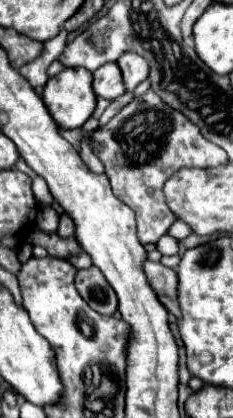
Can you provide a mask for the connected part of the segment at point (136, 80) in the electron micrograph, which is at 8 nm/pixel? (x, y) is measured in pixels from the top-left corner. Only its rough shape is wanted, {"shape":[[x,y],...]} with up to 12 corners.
{"shape":[[127,52],[117,60],[125,90],[133,92],[147,80],[149,66]]}

